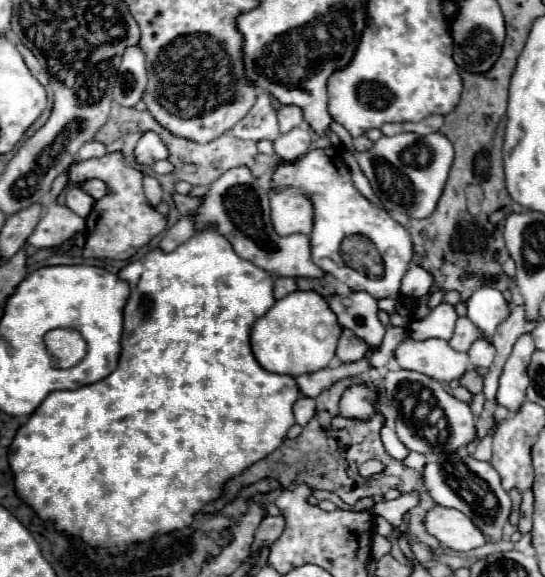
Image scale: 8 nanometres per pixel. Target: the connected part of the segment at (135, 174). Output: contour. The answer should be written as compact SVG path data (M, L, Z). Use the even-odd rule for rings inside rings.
M122 151L106 153L98 159L86 159L72 163L68 167L68 179L84 181L84 179L100 179L106 183L108 193L98 199L86 217L86 241L82 247L74 245L66 251L72 257L96 257L96 259L130 259L134 257L144 245L148 245L158 233L166 229L166 217L158 213L144 197L142 179L144 173L136 167L126 163Z

